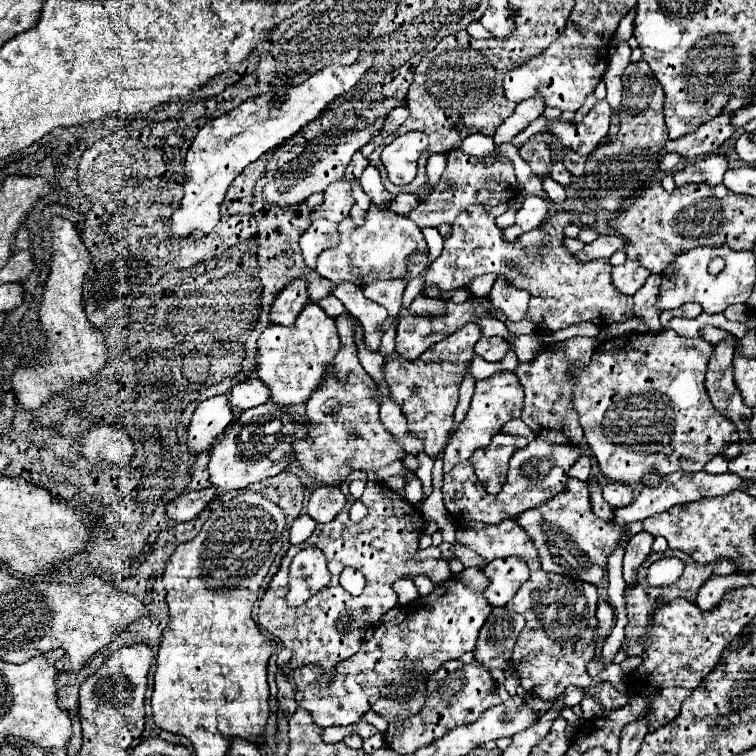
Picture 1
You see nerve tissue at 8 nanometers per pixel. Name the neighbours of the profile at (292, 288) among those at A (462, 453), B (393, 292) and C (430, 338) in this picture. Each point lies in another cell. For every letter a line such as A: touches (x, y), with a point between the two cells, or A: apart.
A: apart
B: apart
C: apart

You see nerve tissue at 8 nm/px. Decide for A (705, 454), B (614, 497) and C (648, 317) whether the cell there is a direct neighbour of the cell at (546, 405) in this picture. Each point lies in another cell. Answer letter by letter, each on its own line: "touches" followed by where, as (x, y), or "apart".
A: touches (571, 391)
B: apart
C: apart

